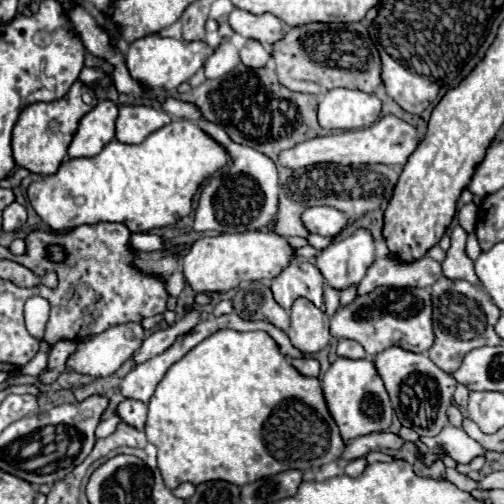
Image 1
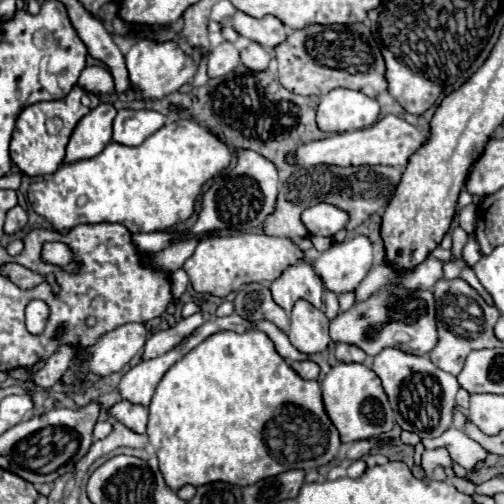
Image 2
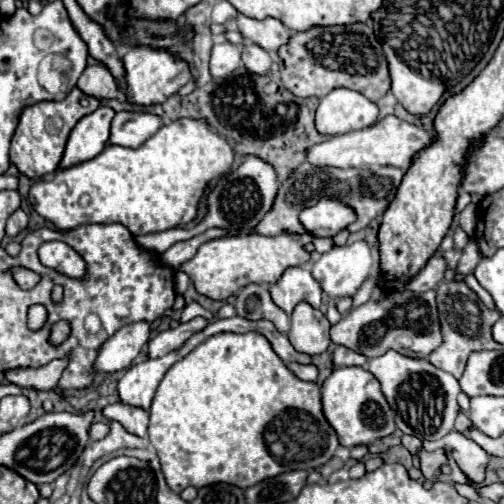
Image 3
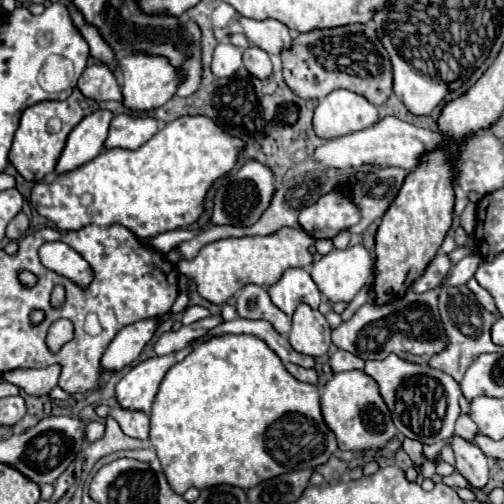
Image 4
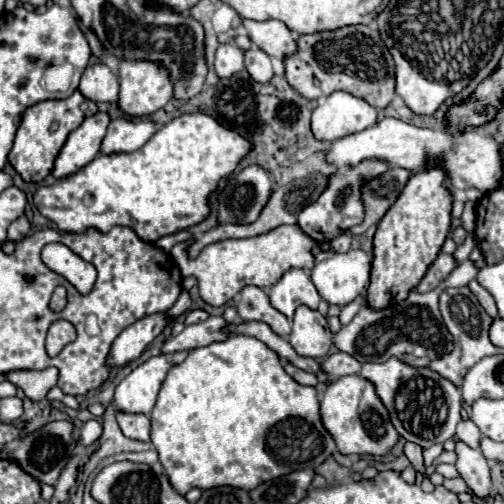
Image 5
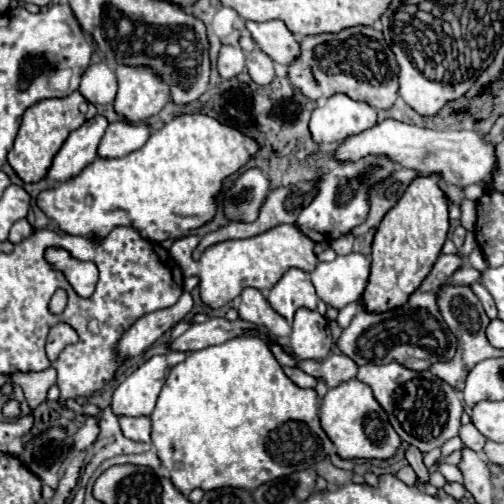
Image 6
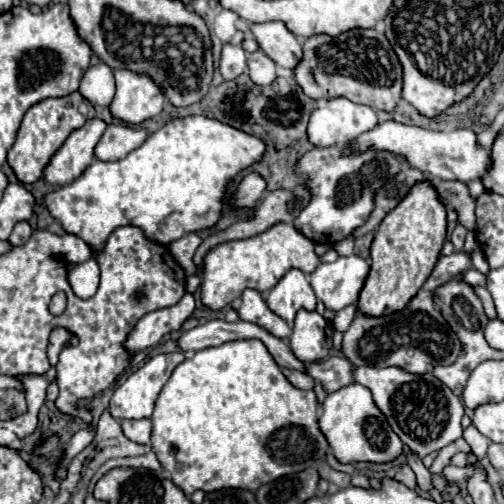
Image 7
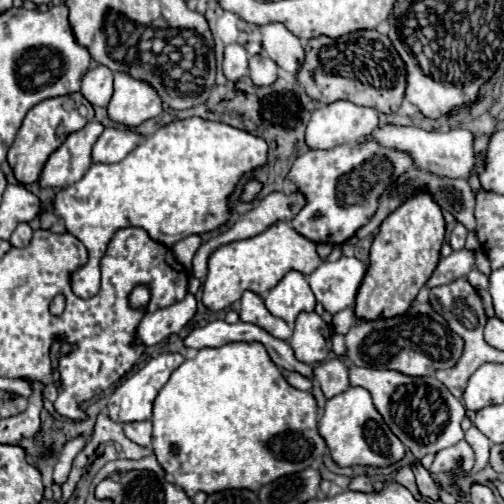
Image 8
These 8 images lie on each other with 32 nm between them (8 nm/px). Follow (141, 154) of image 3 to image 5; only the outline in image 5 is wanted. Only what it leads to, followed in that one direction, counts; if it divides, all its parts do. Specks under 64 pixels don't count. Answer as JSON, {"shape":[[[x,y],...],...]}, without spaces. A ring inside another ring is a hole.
{"shape":[[[182,114],[162,126],[154,136],[136,152],[104,156],[98,154],[76,174],[58,180],[54,186],[42,186],[34,194],[36,208],[56,222],[62,232],[82,234],[90,228],[108,232],[112,226],[130,226],[142,240],[156,242],[164,236],[188,230],[210,216],[210,194],[216,192],[218,182],[232,174],[234,168],[248,156],[252,144],[238,132],[218,124],[206,114]]]}

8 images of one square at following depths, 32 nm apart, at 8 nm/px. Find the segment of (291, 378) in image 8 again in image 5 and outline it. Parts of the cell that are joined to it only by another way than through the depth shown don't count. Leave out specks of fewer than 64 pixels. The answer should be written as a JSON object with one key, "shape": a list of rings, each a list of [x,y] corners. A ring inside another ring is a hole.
{"shape":[[[286,364],[284,370],[286,370],[298,384],[302,384],[302,386],[316,386],[316,374],[304,372],[304,370],[300,370],[300,368],[292,366],[292,364]]]}

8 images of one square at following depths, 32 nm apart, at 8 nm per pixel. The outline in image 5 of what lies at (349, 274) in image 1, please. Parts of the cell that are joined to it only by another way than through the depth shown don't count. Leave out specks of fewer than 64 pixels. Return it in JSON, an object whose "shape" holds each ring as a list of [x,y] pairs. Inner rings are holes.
{"shape":[[[362,250],[336,254],[330,260],[316,262],[310,278],[328,304],[346,306],[360,296],[370,280],[372,258]]]}

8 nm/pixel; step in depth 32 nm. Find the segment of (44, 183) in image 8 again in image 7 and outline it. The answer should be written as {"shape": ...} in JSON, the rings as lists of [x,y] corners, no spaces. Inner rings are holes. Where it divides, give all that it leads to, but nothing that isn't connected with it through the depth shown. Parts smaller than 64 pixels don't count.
{"shape":[[[98,118],[88,120],[80,130],[74,130],[60,150],[50,158],[44,170],[44,182],[52,186],[72,184],[84,174],[84,168],[94,162],[94,146],[104,134],[106,124]]]}

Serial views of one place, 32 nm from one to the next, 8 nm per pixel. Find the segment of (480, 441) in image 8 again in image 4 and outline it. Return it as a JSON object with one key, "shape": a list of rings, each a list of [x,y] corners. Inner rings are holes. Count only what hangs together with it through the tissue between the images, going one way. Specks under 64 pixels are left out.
{"shape":[[[466,414],[460,416],[460,420],[456,422],[456,436],[464,438],[470,444],[476,444],[474,438],[478,436],[478,426],[470,420],[470,416],[466,416]]]}

